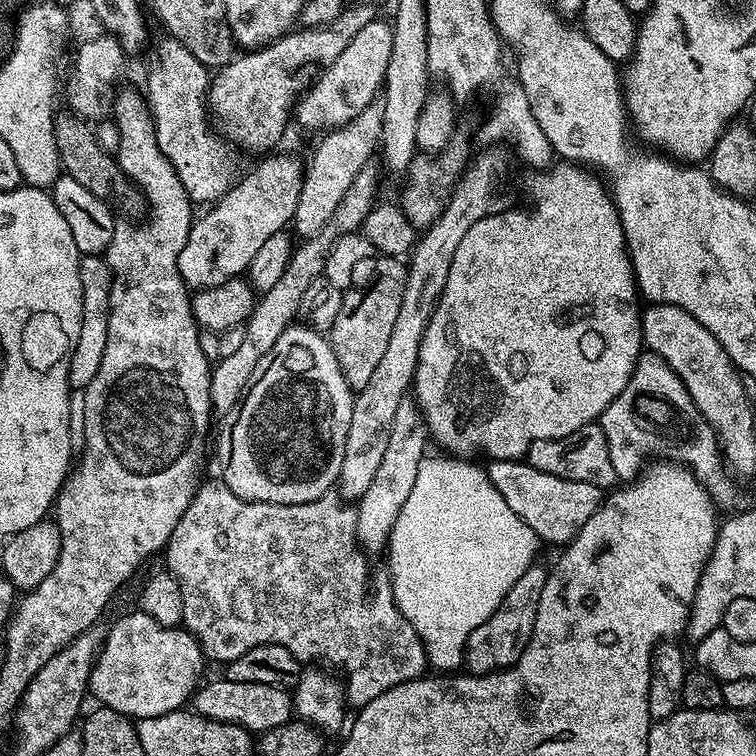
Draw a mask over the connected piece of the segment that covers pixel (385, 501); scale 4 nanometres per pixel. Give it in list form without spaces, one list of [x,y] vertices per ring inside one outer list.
[[[405,398],[398,402],[394,422],[390,422],[390,442],[386,442],[386,454],[382,457],[382,463],[378,465],[366,494],[362,494],[355,505],[356,538],[369,553],[385,551],[390,534],[394,530],[398,510],[402,508],[402,502],[406,502],[406,497],[414,486],[414,478],[418,478],[418,466],[426,455],[424,440],[426,441],[426,430],[422,425],[416,401]]]

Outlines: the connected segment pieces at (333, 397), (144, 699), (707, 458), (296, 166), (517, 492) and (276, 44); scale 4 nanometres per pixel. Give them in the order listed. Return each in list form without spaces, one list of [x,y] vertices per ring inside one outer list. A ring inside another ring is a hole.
[[[293,323],[262,354],[262,362],[254,366],[254,374],[250,374],[238,402],[223,413],[221,420],[224,421],[220,424],[222,482],[238,498],[250,502],[301,504],[329,495],[340,479],[353,399],[354,389],[346,382],[334,358],[329,337],[307,323]]]
[[[133,610],[125,616],[118,617],[113,622],[112,629],[107,629],[104,647],[101,648],[96,664],[92,667],[90,692],[100,699],[99,703],[103,707],[120,712],[123,716],[136,720],[158,718],[158,714],[181,711],[191,701],[202,680],[200,667],[203,664],[206,664],[206,657],[200,650],[199,642],[189,634],[187,628],[167,628],[154,622],[150,614]]]
[[[651,354],[641,355],[622,392],[601,414],[598,427],[606,438],[610,466],[614,466],[621,481],[631,481],[649,458],[659,458],[689,468],[717,505],[723,506],[735,498],[737,485],[718,463],[718,448],[713,433],[694,406],[683,382],[664,360]]]
[[[268,154],[263,157],[264,160],[260,165],[257,166],[253,172],[245,171],[243,175],[241,175],[240,179],[237,180],[235,186],[229,190],[226,195],[224,195],[223,199],[216,201],[215,204],[211,205],[207,209],[208,212],[204,217],[193,219],[192,229],[190,230],[190,234],[186,238],[186,246],[182,246],[182,254],[178,254],[178,270],[182,274],[182,278],[184,279],[184,283],[188,285],[189,289],[199,290],[202,288],[213,288],[214,286],[218,286],[222,282],[226,282],[227,280],[239,277],[241,273],[247,269],[249,262],[254,258],[254,254],[258,254],[258,249],[263,246],[266,241],[266,238],[270,237],[272,234],[278,234],[279,232],[285,231],[289,227],[290,221],[293,219],[295,214],[295,207],[298,206],[298,198],[299,191],[302,190],[303,186],[303,177],[305,172],[305,165],[303,163],[296,161],[292,156],[272,156],[276,154]]]
[[[523,459],[494,460],[487,466],[488,481],[500,491],[502,498],[506,498],[506,506],[510,506],[543,543],[545,540],[548,544],[563,546],[571,542],[586,518],[590,518],[602,503],[601,485],[563,480],[530,466]]]
[[[349,3],[332,24],[285,32],[263,48],[240,54],[244,56],[237,55],[229,64],[215,69],[211,77],[208,86],[209,113],[224,124],[236,124],[231,139],[245,153],[264,154],[275,149],[272,147],[283,138],[288,120],[290,124],[290,109],[297,103],[301,93],[333,64],[346,46],[350,46],[350,38],[354,38],[362,26],[377,19],[377,16],[378,12],[372,4]]]

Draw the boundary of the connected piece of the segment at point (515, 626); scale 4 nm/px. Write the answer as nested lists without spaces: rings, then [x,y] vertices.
[[[540,562],[531,564],[522,574],[522,578],[518,578],[518,582],[510,586],[498,610],[494,610],[494,614],[490,614],[490,618],[486,618],[486,622],[482,622],[482,626],[478,626],[478,630],[474,630],[470,638],[466,638],[463,667],[471,675],[484,676],[487,672],[501,672],[503,668],[509,668],[518,662],[518,658],[522,658],[532,637],[538,614],[538,598],[542,598],[542,586],[548,573],[549,569],[543,568]]]

